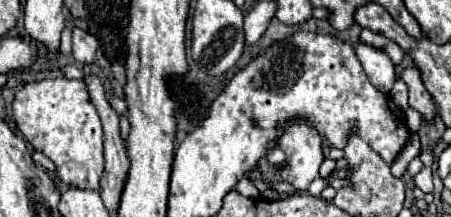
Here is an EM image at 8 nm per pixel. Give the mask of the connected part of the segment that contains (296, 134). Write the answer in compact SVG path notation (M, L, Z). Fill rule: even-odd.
M294 122L280 138L280 148L288 156L288 168L280 170L280 176L298 192L308 190L312 180L318 178L318 170L324 160L322 136L318 136L314 128Z

